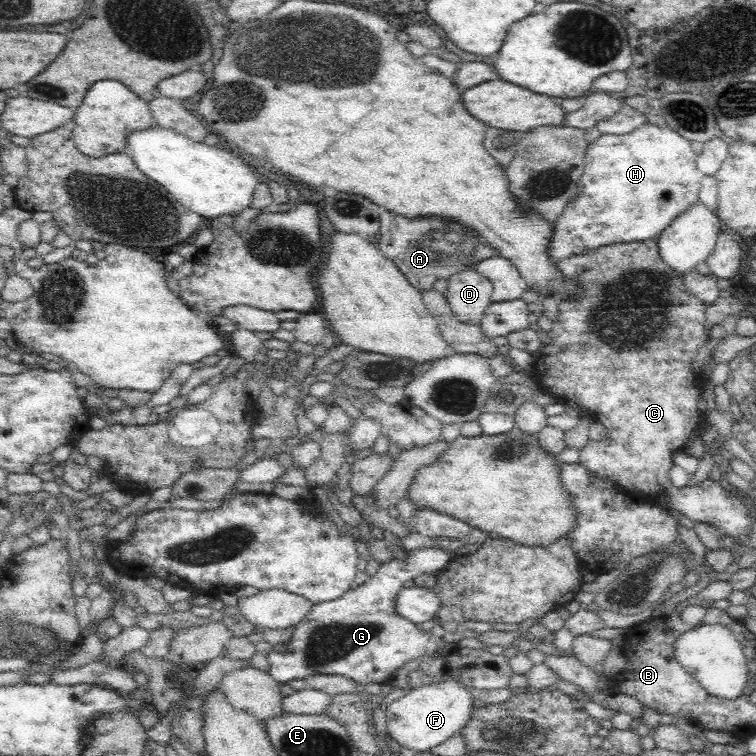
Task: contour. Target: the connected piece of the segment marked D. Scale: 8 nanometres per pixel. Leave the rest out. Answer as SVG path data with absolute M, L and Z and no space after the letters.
M466 270L448 279L446 300L460 322L479 325L493 303L493 284L475 270Z

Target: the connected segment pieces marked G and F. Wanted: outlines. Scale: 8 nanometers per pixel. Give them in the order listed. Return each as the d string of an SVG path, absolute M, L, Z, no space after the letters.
M420 548L416 550L411 550L411 555L404 560L398 560L393 558L388 562L382 563L378 568L374 576L368 578L366 582L361 585L356 586L352 590L345 592L340 598L335 598L334 600L319 602L315 604L308 612L307 615L294 626L294 632L290 639L285 643L280 643L273 645L272 650L267 655L268 662L270 662L270 675L278 681L280 684L286 684L292 679L304 679L306 676L311 676L314 674L334 674L338 676L344 676L345 678L350 678L354 680L359 686L368 685L370 683L380 683L385 684L388 681L392 681L396 676L397 670L401 669L407 662L410 662L413 659L429 657L432 654L435 654L441 649L446 649L449 646L449 643L444 640L442 633L437 633L435 630L424 630L418 626L416 622L412 622L403 616L400 616L395 609L395 598L396 595L400 592L400 589L403 589L408 583L411 583L412 580L421 573L427 572L436 572L441 571L455 556L455 551L449 551L447 549L436 549L436 548Z
M450 680L411 688L406 696L390 702L384 712L390 736L402 747L421 753L430 751L462 732L476 709L470 688L462 685L460 681Z

